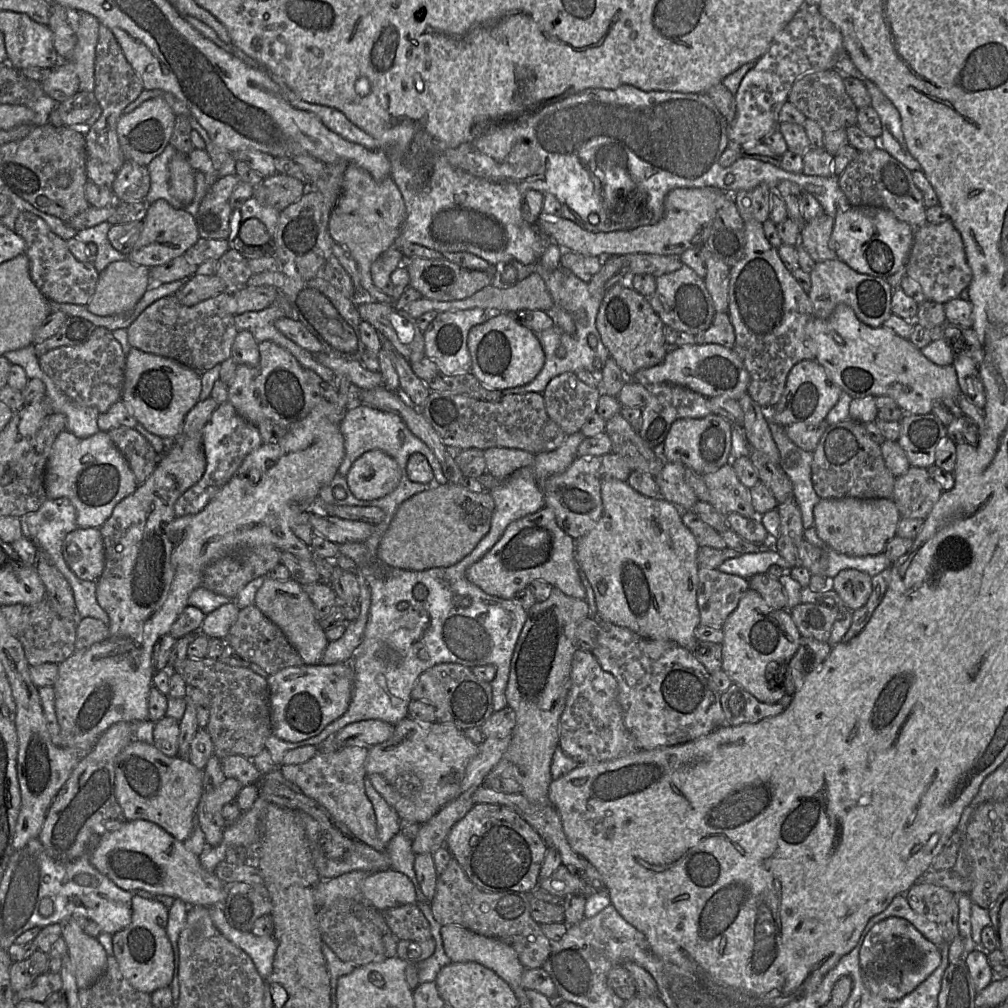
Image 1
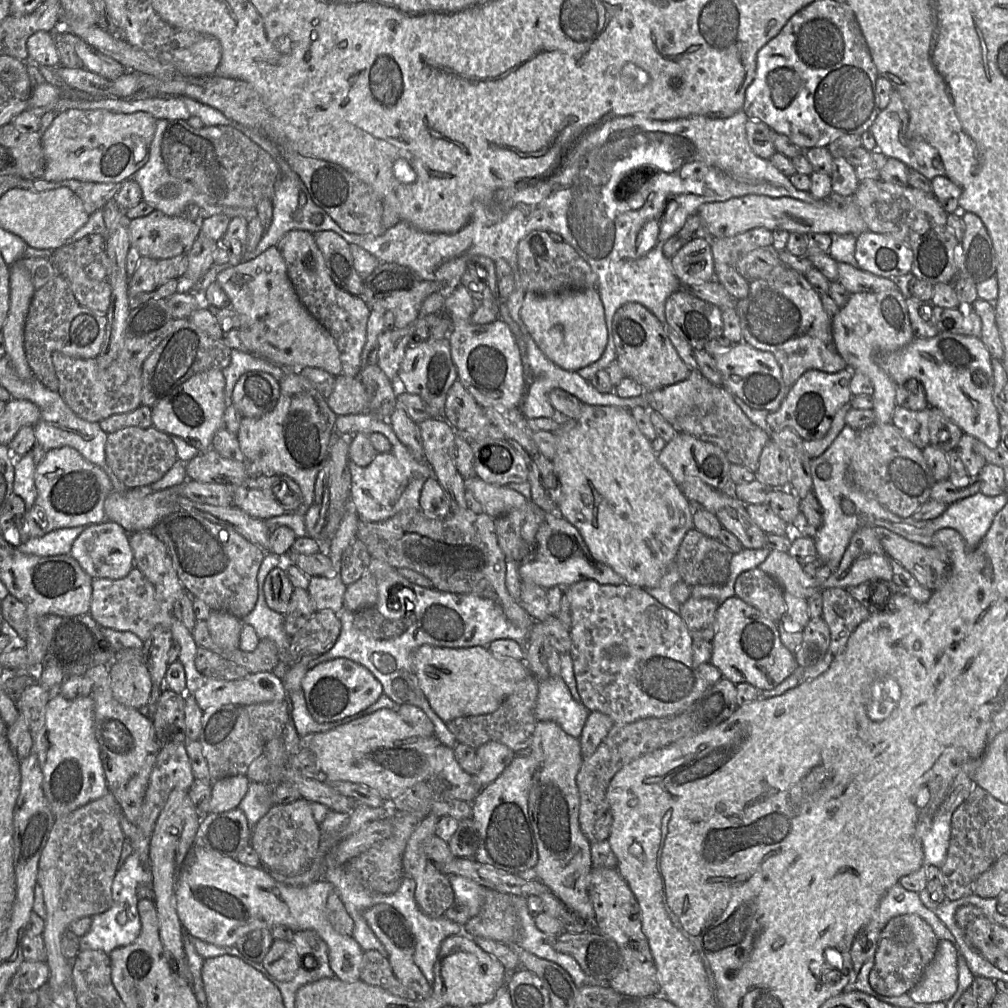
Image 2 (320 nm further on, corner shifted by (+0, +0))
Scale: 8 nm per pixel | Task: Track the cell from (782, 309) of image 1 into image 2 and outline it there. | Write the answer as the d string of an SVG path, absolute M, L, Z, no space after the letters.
M790 267L777 279L758 279L749 282L746 298L736 300L742 342L770 352L781 367L784 383L792 387L808 370L836 373L848 368L838 353L832 334L832 322L823 308L820 295L805 276Z

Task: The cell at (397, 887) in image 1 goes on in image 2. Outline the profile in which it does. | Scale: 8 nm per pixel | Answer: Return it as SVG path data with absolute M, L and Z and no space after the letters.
M195 845L178 868L175 885L176 908L183 928L192 936L207 943L221 947L235 947L239 938L256 929L272 929L284 925L293 931L315 931L329 947L330 966L335 977L345 982L360 980L364 950L351 935L337 932L327 916L327 899L334 891L334 885L326 879L315 881L305 886L294 886L277 881L266 868L250 867L236 859L221 856L206 848Z

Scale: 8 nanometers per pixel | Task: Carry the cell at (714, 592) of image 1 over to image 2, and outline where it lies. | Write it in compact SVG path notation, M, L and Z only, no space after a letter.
M688 598L678 615L692 639L711 641L715 633L715 613L720 603L710 598Z

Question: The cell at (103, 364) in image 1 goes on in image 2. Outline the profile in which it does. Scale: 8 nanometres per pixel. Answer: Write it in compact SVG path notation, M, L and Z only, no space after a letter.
M54 353L52 363L59 381L57 393L78 417L86 421L100 422L142 405L142 366L117 358L107 368L101 369L95 358L81 359L62 353Z

